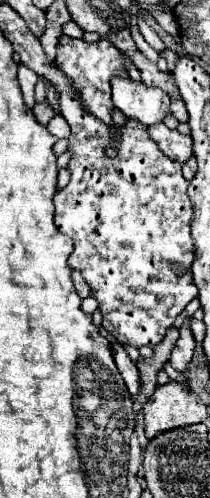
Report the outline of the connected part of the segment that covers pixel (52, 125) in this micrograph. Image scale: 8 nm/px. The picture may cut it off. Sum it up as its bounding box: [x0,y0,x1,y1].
[48,116,70,138]

